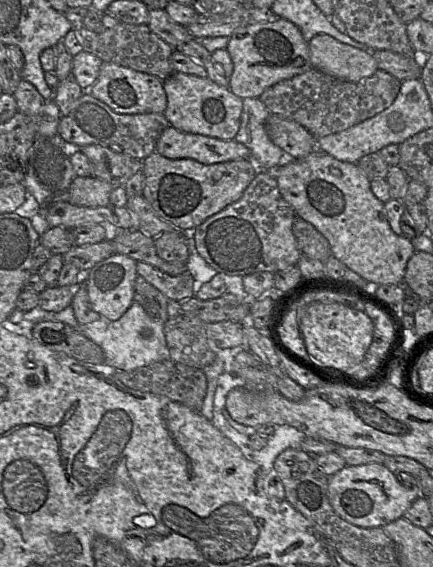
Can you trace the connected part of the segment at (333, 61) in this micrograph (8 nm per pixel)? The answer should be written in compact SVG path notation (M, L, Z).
M327 34L312 37L308 49L312 68L340 80L357 82L378 70L372 51L356 49Z

